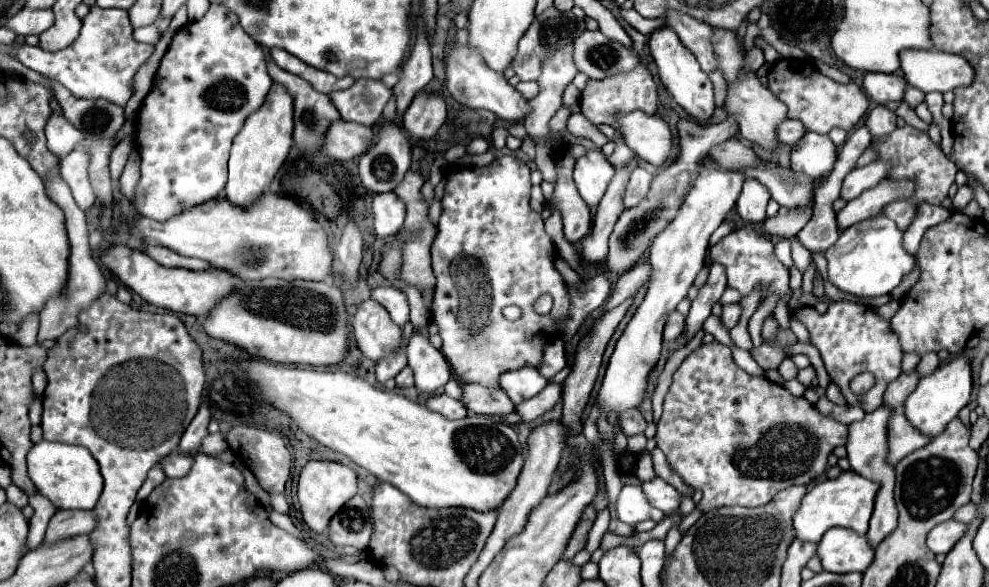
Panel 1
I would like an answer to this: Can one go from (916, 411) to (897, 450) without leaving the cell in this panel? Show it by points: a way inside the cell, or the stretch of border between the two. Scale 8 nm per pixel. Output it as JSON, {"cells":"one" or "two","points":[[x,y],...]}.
{"cells":"two","points":[[903,407],[904,414],[907,416],[907,419],[912,423],[912,426],[914,426],[914,428],[919,429],[921,433],[931,436],[932,438]]}

